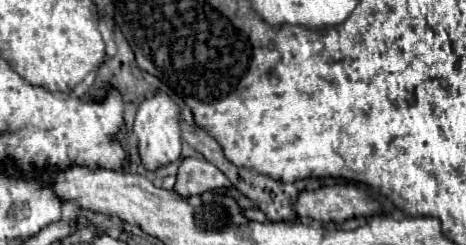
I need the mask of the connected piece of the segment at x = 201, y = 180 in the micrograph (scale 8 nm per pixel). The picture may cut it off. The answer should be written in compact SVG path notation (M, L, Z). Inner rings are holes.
M184 159L178 169L174 191L180 197L192 197L206 191L216 191L222 187L232 187L232 183L226 179L226 175L208 163L206 159Z

